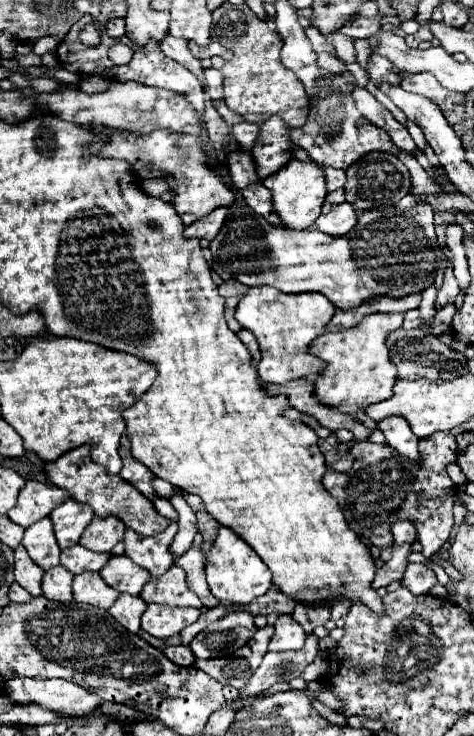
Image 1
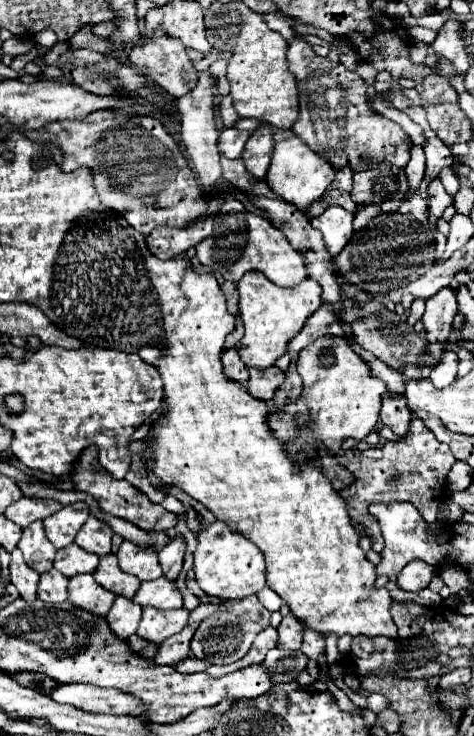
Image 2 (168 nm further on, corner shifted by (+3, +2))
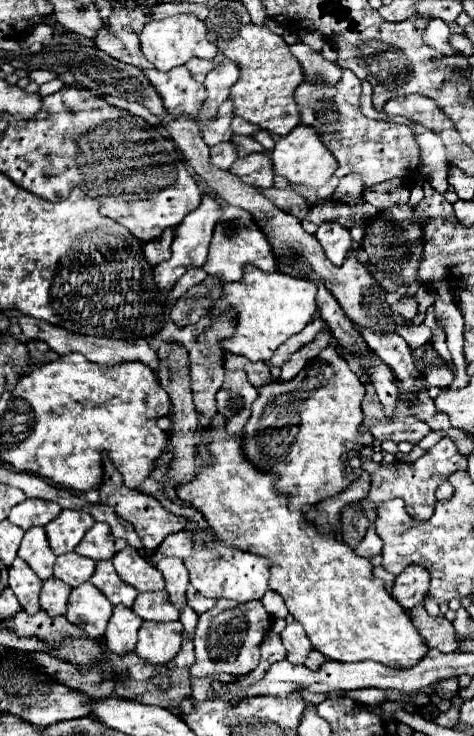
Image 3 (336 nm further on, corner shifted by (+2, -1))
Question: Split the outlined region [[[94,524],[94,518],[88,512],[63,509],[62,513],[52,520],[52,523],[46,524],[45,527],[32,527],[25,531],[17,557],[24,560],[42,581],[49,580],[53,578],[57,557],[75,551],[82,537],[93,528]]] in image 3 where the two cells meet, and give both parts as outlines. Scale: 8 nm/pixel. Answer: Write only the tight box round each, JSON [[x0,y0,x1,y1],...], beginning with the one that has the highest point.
[[45,509,95,557],[17,527,57,581]]

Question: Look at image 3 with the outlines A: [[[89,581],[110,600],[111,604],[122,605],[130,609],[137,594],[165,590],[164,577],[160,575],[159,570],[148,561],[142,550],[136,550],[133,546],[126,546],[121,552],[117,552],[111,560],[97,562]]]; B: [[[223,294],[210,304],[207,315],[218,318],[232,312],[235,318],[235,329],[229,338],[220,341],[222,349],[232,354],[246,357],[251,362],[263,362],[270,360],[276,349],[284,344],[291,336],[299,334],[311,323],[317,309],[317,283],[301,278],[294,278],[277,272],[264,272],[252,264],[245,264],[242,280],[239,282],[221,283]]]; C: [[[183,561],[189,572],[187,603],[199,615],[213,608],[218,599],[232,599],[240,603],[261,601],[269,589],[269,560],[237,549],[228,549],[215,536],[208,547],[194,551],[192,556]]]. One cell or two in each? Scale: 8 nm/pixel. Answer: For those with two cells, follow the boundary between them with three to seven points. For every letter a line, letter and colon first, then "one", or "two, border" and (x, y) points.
A: two, border (111, 560), (117, 575), (139, 592)
B: one
C: two, border (190, 584), (205, 597), (212, 597), (217, 600)

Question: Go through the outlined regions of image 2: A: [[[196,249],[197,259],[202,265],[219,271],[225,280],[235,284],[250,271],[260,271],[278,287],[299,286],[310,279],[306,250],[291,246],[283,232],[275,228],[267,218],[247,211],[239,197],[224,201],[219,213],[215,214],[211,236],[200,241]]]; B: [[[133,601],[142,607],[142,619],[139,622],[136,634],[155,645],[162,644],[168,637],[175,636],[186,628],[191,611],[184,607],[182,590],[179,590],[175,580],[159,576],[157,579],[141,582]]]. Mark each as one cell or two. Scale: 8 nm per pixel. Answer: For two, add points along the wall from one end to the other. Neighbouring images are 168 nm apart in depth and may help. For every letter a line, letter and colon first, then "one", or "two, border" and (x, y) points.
A: one
B: two, border (142, 607), (146, 605), (164, 609), (183, 607)

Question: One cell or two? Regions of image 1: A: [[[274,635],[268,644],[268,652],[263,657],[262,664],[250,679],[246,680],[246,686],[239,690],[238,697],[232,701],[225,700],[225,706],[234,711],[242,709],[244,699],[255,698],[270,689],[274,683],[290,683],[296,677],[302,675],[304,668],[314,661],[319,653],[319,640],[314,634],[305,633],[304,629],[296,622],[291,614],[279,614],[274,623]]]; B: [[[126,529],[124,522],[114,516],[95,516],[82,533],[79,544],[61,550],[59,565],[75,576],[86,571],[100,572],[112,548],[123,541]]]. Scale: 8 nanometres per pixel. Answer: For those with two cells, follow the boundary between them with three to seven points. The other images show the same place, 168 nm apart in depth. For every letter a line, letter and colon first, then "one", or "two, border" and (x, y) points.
A: two, border (307, 634), (304, 643), (299, 648), (268, 652)
B: two, border (78, 544), (95, 552), (107, 552), (109, 554)

